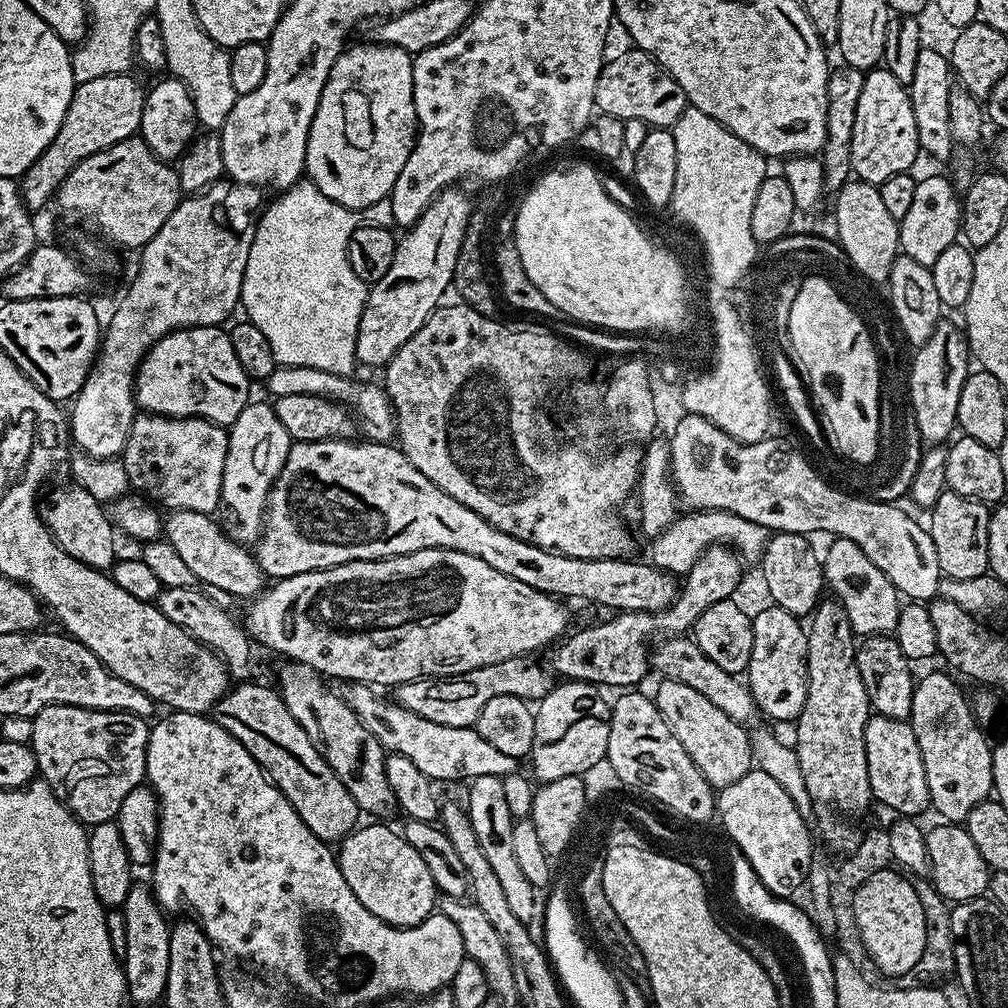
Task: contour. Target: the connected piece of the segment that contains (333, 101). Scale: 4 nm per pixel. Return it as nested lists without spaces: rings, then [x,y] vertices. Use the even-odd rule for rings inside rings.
[[[363,43],[357,48],[345,47],[330,70],[330,78],[326,78],[314,122],[310,122],[304,163],[307,179],[318,186],[326,198],[357,210],[391,197],[394,182],[398,182],[398,174],[402,174],[402,166],[406,166],[406,158],[410,158],[416,145],[418,131],[414,110],[413,53],[389,44]]]

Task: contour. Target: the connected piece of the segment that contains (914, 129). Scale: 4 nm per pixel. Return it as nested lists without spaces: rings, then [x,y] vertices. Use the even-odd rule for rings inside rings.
[[[883,66],[865,71],[862,94],[858,98],[858,114],[854,118],[852,170],[855,179],[878,186],[886,182],[886,178],[894,178],[894,174],[912,172],[912,163],[920,155],[918,126],[914,122],[907,87]]]

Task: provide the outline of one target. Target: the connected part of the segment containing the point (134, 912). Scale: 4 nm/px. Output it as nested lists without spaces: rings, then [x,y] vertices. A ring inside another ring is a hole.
[[[133,883],[123,906],[126,926],[126,956],[122,960],[128,996],[136,1004],[161,1003],[166,990],[166,974],[170,970],[170,924],[156,895],[147,883]]]

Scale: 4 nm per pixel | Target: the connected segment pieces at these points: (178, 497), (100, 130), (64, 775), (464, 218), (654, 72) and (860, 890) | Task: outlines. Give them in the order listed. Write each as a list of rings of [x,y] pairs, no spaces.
[[[137,414],[122,459],[129,485],[161,509],[212,514],[221,507],[220,483],[227,453],[227,427],[197,416]]]
[[[110,74],[77,84],[66,118],[62,118],[62,126],[58,126],[58,134],[54,134],[50,146],[46,146],[46,150],[42,150],[42,154],[38,154],[35,162],[19,177],[20,197],[29,212],[39,213],[39,208],[50,204],[78,162],[139,133],[145,95],[145,89],[140,89],[132,74]]]
[[[51,704],[31,717],[32,753],[36,755],[39,775],[52,788],[52,792],[72,812],[73,816],[85,826],[115,820],[122,806],[122,798],[130,790],[141,787],[146,777],[146,750],[148,749],[149,721],[132,712],[111,712],[79,708],[69,704]]]
[[[453,186],[439,192],[426,206],[419,222],[407,229],[396,242],[394,262],[390,262],[390,270],[386,270],[383,278],[368,289],[368,301],[362,310],[362,318],[358,322],[358,342],[356,343],[356,359],[368,368],[383,369],[385,364],[402,350],[403,344],[414,338],[415,332],[430,318],[435,308],[441,307],[445,299],[444,291],[452,288],[452,275],[458,262],[458,250],[462,250],[463,236],[466,234],[468,219],[474,211],[474,205],[468,201],[463,187]]]
[[[631,50],[616,56],[605,63],[600,71],[596,87],[596,108],[605,116],[619,120],[638,118],[646,122],[649,129],[672,129],[690,107],[686,94],[678,82],[660,65],[649,52]]]
[[[881,866],[874,874],[865,876],[855,889],[856,897],[852,900],[852,916],[856,919],[856,928],[860,931],[863,951],[874,958],[884,968],[881,977],[908,976],[912,967],[918,963],[918,955],[922,955],[922,946],[926,946],[926,917],[922,914],[922,902],[918,902],[918,894],[914,894],[912,880],[903,871],[895,867]]]

